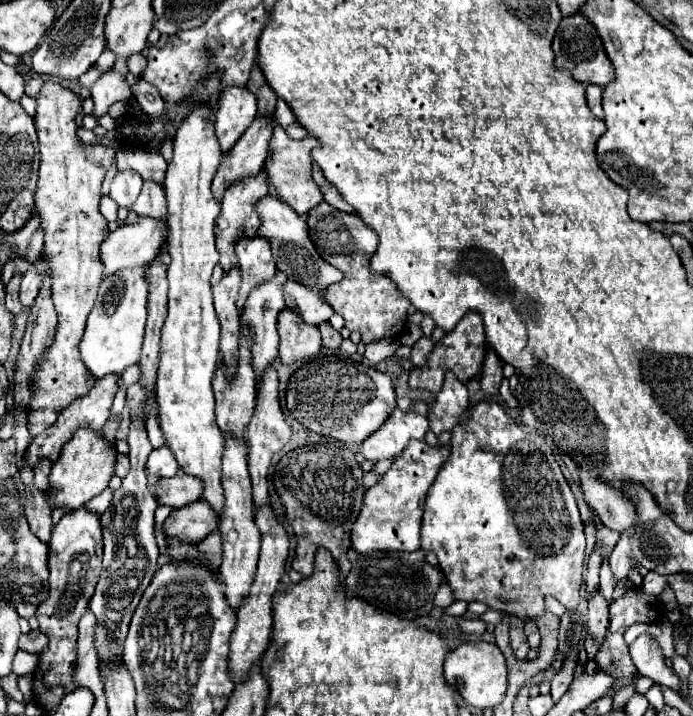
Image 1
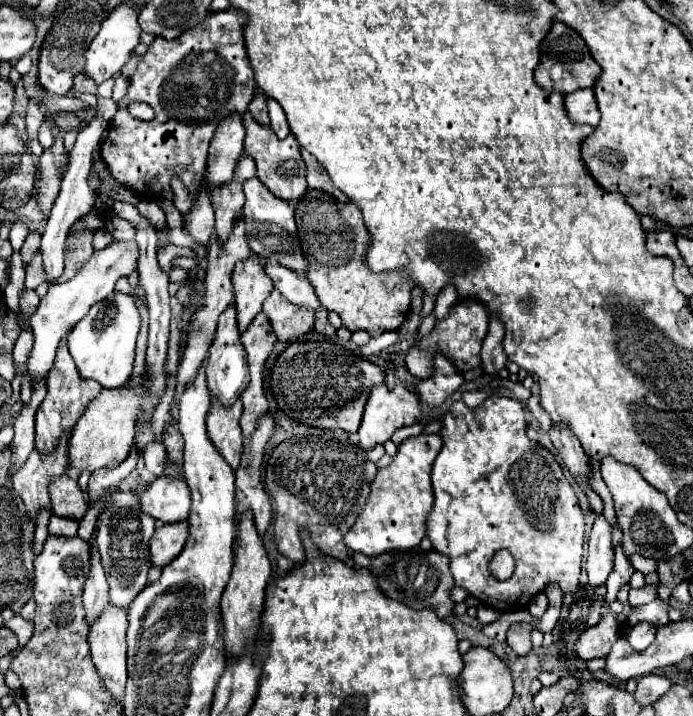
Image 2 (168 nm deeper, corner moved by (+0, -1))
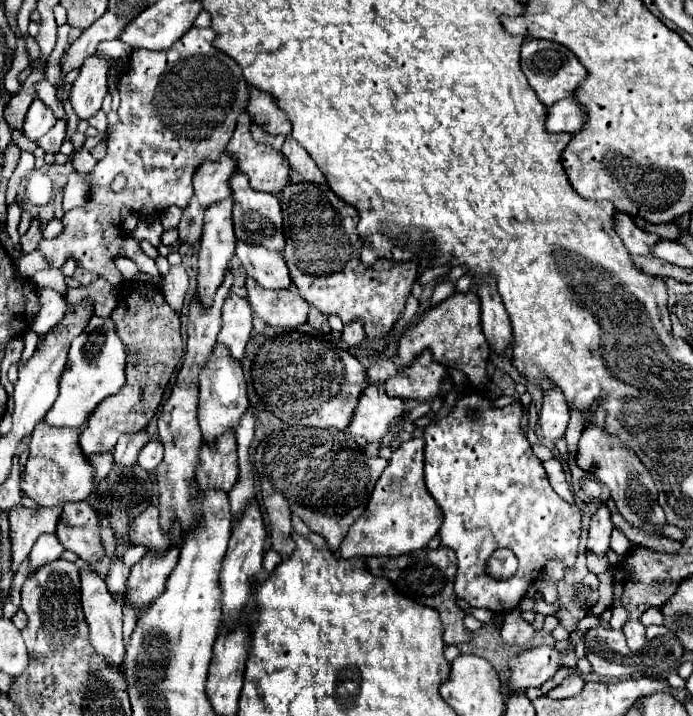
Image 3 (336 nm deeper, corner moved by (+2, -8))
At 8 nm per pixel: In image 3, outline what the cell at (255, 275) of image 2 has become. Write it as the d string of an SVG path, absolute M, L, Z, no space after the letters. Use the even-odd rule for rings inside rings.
M229 296L223 304L223 328L219 332L217 342L223 342L235 360L241 360L245 346L249 342L253 312L245 298Z

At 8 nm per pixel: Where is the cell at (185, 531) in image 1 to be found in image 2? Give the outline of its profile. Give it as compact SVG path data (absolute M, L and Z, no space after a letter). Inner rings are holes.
M187 521L183 523L171 523L159 527L151 541L149 541L149 553L151 553L151 565L153 567L165 567L169 561L173 561L185 547L189 535Z

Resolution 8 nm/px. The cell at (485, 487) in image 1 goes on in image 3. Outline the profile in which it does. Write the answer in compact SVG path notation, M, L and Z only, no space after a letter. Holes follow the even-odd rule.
M469 392L443 420L431 422L425 428L425 482L443 512L443 524L439 528L441 546L451 548L457 556L459 568L455 574L455 594L465 598L469 606L505 614L519 606L521 598L527 594L529 586L537 580L549 560L563 562L565 568L575 566L581 536L581 512L575 504L569 504L557 496L547 480L543 462L533 454L531 444L521 434L521 402L513 402L505 408L485 408L489 398L479 394L481 392ZM469 408L477 412L477 418L467 416ZM497 548L511 548L519 560L519 568L509 580L493 580L485 572L485 562Z

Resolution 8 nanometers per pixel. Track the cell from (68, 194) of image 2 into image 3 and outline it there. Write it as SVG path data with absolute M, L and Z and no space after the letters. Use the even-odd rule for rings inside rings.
M51 288L37 290L37 296L39 296L39 312L31 318L31 330L33 332L45 332L45 330L53 328L55 322L61 320L63 310L65 310L65 302Z

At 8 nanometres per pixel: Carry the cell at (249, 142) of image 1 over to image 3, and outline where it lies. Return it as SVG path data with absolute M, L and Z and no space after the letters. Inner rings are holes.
M225 198L221 202L215 202L207 208L205 212L205 226L203 226L203 236L199 242L199 278L197 278L197 296L203 304L203 308L209 308L215 296L215 290L223 282L225 270L231 264L231 258L235 254L235 244L237 238L233 234L233 198Z

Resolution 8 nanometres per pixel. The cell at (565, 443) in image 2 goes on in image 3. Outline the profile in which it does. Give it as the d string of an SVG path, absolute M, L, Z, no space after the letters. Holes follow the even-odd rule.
M557 388L545 392L543 408L539 412L539 422L541 422L543 436L549 442L557 442L565 436L565 428L569 422L569 408L565 404L565 396L561 396Z

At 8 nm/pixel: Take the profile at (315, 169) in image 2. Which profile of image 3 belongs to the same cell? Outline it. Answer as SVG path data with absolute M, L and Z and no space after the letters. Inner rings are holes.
M293 136L285 138L285 144L283 144L281 152L285 154L285 158L289 160L289 166L293 170L291 182L295 182L295 184L299 184L299 182L327 184L323 172L317 168L317 164L309 158L309 154L305 152L305 148L299 146L299 142Z

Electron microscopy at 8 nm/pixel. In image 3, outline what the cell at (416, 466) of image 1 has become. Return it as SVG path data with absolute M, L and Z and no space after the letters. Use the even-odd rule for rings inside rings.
M411 438L403 442L391 456L387 468L377 480L371 500L365 512L353 522L345 540L341 542L341 558L369 558L369 556L403 556L427 546L437 534L443 516L429 494L423 478L425 464L425 442L423 438Z

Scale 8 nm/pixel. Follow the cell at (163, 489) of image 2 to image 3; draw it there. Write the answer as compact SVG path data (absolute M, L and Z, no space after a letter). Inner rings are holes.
M149 506L139 514L129 526L129 538L133 544L145 544L149 550L167 550L173 542L181 538L181 524L175 520L169 530L163 530L157 516L157 506Z

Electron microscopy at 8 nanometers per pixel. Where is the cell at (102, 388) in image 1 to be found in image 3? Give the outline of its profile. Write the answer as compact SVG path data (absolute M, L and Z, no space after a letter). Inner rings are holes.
M15 506L9 512L11 524L11 544L13 544L13 570L21 566L21 562L31 552L35 540L41 534L55 532L57 520L61 516L61 508L25 508Z

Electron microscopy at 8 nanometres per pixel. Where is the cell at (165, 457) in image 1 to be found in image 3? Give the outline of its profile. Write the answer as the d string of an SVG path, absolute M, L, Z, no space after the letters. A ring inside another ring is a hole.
M153 440L153 442L147 442L143 446L143 450L139 452L139 466L145 468L145 470L155 470L163 460L163 448L161 448L161 442L159 440Z

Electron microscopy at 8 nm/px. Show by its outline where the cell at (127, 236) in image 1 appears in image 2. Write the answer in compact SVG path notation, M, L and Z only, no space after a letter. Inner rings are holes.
M113 241L107 249L93 253L91 259L83 265L83 269L73 279L65 283L49 285L47 297L41 299L37 311L29 317L29 325L33 331L33 347L29 351L25 369L31 385L47 379L47 373L55 361L55 351L59 341L71 333L71 329L89 313L89 309L95 303L103 301L105 297L109 297L109 293L113 293L113 287L119 277L129 277L131 271L137 269L137 259L139 259L139 247L135 241L129 243Z

